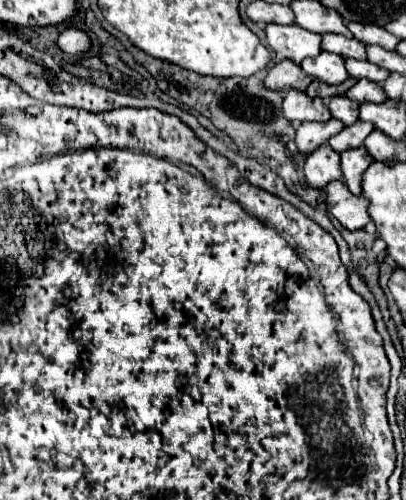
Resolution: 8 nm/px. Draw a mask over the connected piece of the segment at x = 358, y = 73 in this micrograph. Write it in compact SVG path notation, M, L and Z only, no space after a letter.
M348 58L348 60L346 60L346 70L348 70L348 74L350 74L352 78L356 78L356 80L366 78L366 80L372 80L372 82L378 82L378 84L382 84L382 80L386 80L386 76L390 76L388 70L378 68L378 66L374 66L374 64L370 64L368 60L360 62L360 60Z

